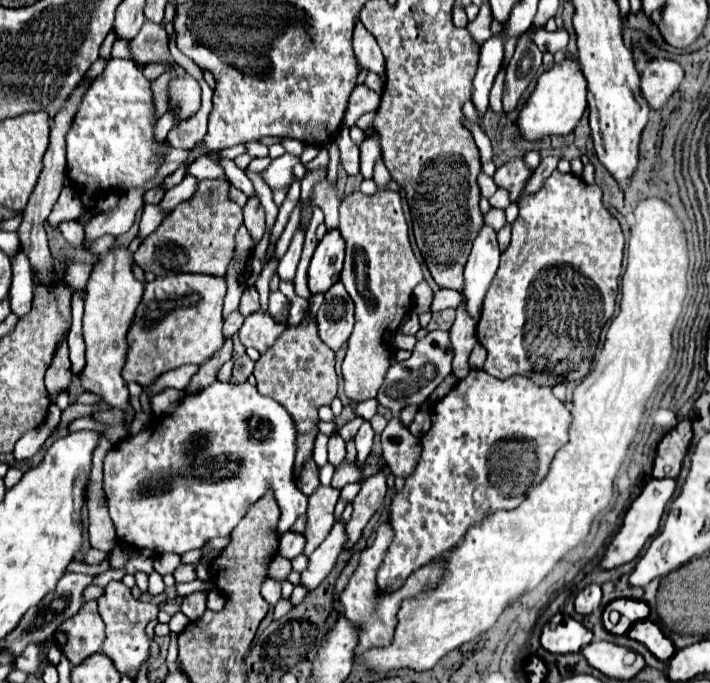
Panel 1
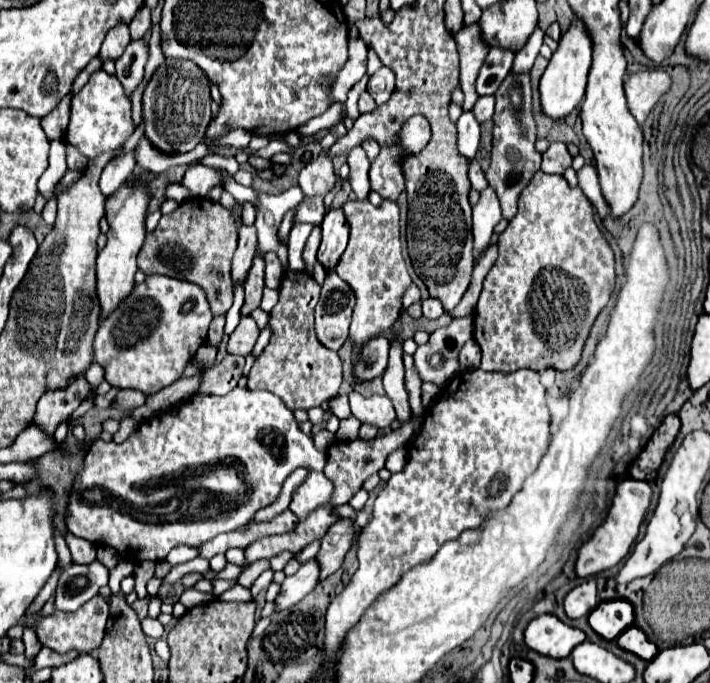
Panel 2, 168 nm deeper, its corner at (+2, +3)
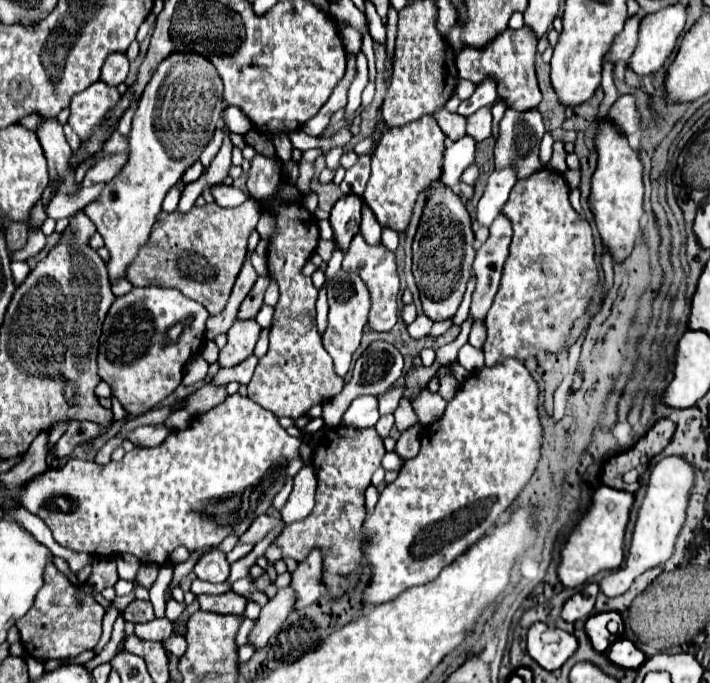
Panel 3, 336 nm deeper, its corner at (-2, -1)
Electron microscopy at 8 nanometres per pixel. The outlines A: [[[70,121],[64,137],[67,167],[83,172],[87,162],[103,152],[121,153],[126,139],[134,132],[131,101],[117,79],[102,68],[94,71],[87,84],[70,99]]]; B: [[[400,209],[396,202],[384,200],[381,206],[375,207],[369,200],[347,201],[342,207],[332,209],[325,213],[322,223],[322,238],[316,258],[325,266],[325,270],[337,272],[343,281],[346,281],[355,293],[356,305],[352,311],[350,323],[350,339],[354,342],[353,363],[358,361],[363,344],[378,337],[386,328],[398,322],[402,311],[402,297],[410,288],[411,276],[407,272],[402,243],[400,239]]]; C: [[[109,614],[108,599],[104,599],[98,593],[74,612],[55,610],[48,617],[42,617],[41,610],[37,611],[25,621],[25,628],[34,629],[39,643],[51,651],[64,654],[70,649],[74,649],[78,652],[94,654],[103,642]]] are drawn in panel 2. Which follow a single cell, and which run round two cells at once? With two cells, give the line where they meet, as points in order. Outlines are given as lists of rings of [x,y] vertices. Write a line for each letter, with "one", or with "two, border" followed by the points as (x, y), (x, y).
A: two, border (65, 141), (73, 145), (88, 159)
B: two, border (342, 207), (349, 226), (349, 234), (346, 246), (334, 267), (335, 269)
C: one

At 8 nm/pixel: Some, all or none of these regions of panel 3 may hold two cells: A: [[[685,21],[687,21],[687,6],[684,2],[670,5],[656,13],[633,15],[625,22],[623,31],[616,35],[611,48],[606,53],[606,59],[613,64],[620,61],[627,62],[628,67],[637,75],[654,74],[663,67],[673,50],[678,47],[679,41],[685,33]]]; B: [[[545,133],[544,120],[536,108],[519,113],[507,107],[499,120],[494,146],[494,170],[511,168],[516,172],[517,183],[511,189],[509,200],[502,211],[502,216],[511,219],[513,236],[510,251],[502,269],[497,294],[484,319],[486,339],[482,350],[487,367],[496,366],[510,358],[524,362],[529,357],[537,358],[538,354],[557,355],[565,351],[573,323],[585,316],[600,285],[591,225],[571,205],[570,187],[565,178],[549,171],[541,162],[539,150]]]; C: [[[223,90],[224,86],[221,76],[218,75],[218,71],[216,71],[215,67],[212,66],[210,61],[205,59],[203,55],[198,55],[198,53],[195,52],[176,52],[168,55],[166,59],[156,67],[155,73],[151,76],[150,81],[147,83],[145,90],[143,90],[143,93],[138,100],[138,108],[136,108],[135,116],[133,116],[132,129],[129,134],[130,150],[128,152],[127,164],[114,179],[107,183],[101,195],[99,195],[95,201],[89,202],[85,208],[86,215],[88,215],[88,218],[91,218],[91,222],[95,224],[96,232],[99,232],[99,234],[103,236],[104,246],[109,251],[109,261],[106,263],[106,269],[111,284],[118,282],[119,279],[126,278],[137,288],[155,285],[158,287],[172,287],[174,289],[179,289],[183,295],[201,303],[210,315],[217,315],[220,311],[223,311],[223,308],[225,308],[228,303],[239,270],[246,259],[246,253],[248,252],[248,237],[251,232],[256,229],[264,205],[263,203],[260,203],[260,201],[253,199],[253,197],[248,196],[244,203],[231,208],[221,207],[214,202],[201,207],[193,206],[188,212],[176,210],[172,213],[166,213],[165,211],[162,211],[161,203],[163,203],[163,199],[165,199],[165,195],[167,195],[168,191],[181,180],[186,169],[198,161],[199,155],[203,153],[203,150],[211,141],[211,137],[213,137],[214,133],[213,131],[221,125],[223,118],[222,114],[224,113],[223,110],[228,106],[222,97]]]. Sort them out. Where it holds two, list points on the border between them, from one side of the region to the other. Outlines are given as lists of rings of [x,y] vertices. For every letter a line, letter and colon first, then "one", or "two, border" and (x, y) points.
A: two, border (642, 15), (639, 23), (638, 39), (627, 62)
B: two, border (545, 167), (533, 172), (527, 178), (517, 180)
C: two, border (161, 209), (152, 226), (147, 242), (128, 265), (126, 277)

